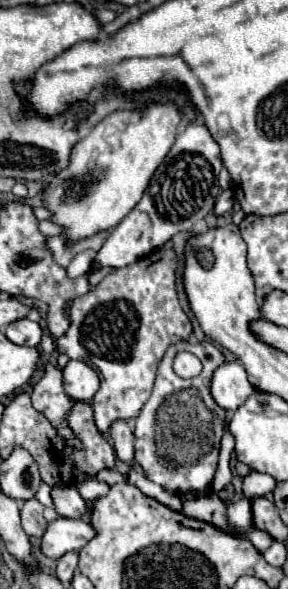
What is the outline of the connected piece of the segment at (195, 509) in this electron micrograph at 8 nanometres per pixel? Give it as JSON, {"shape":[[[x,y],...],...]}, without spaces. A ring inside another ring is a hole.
{"shape":[[[215,492],[207,494],[191,494],[181,496],[183,500],[183,514],[201,522],[207,522],[221,530],[231,530],[227,524],[227,506],[221,502],[221,498]]]}

